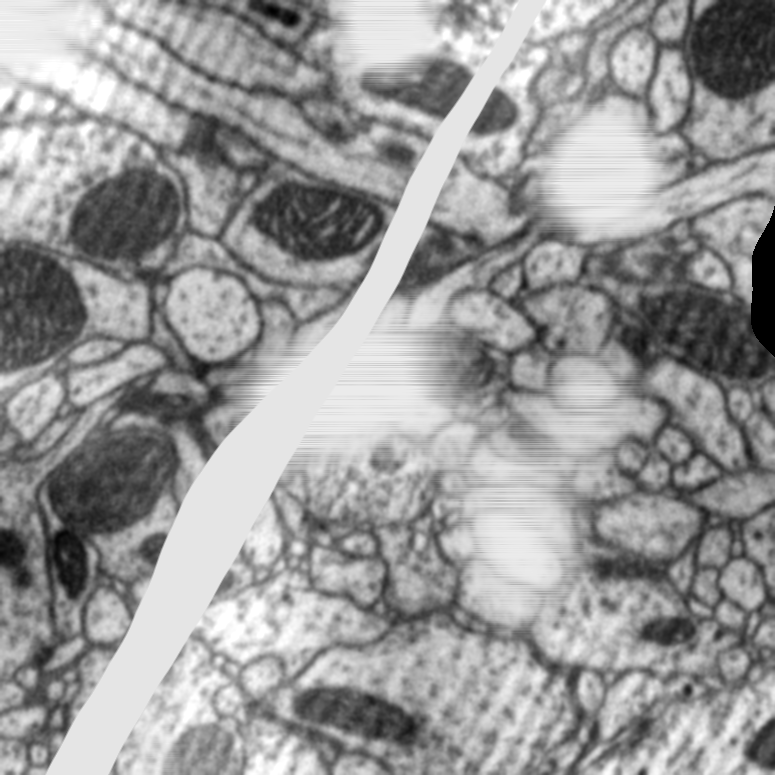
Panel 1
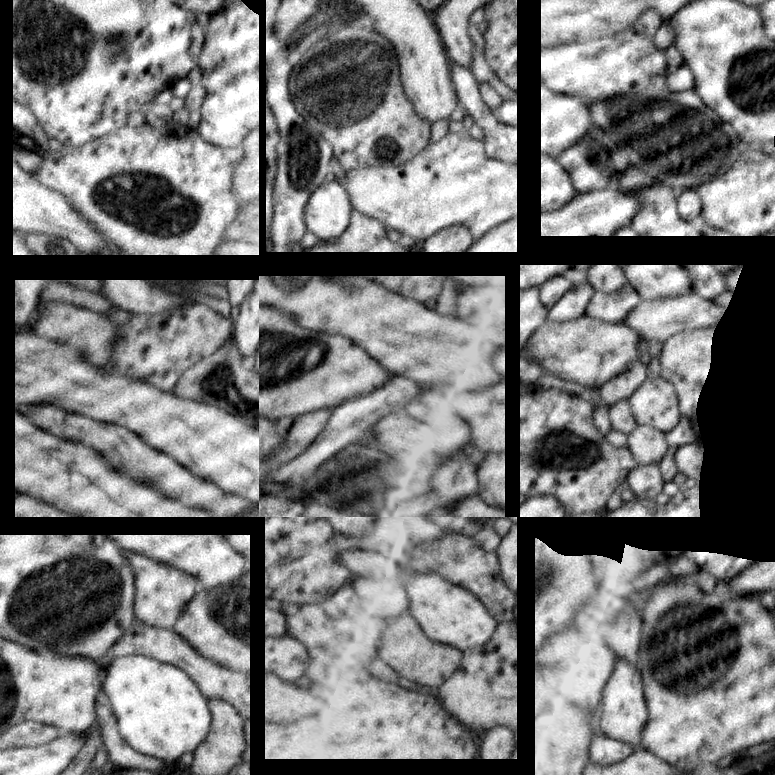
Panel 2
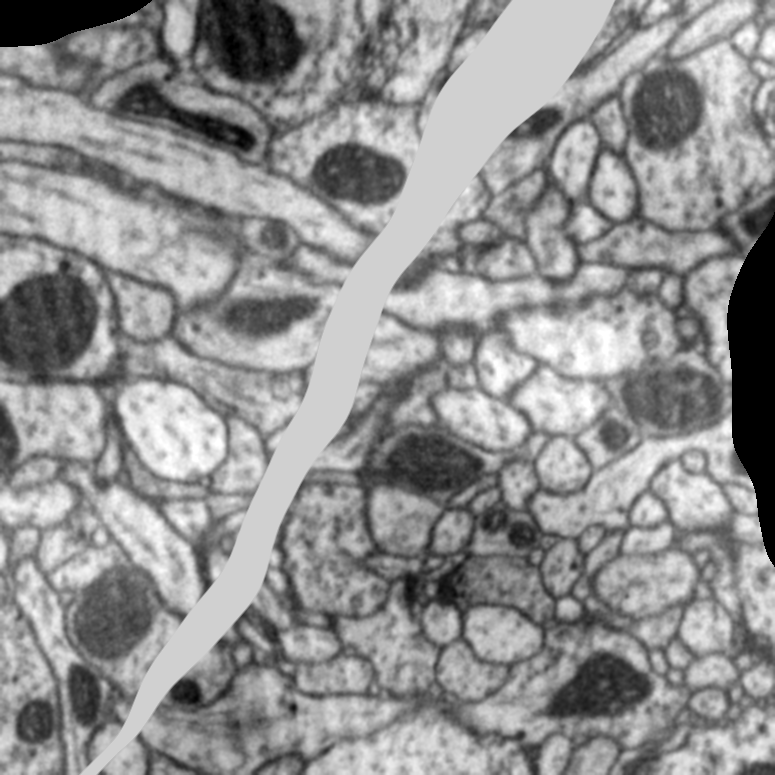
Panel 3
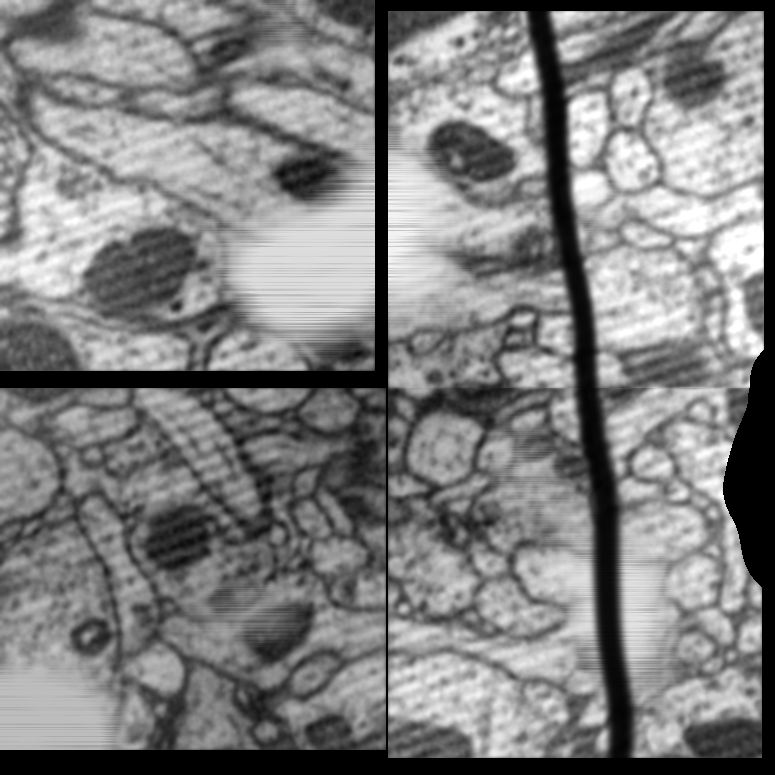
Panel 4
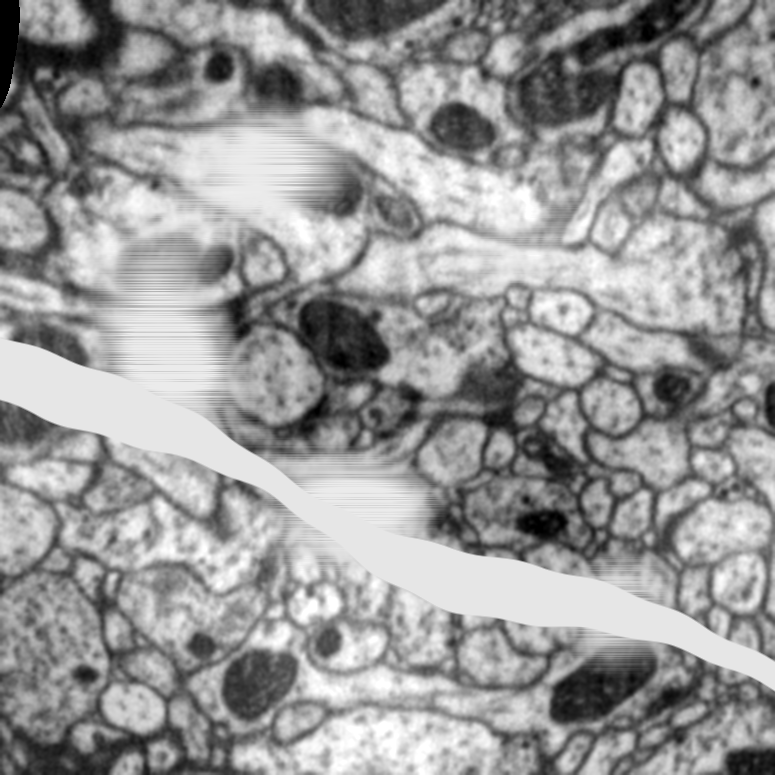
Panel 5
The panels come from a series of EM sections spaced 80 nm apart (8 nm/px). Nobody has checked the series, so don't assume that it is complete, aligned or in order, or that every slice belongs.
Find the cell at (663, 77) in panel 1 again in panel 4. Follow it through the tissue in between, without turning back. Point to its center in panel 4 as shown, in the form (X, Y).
(631, 165)

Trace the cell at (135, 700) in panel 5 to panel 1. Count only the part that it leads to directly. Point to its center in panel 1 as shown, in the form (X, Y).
(109, 618)

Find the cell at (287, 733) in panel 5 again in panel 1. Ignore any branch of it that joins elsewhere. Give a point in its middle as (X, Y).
(260, 680)

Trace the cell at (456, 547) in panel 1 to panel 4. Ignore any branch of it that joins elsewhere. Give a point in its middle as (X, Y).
(488, 564)

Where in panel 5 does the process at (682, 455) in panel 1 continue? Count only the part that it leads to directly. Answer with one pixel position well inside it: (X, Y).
(714, 466)

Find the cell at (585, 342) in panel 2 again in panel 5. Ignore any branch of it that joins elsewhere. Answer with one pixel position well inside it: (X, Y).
(713, 529)

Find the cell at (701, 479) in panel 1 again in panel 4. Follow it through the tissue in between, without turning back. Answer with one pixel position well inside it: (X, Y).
(630, 493)

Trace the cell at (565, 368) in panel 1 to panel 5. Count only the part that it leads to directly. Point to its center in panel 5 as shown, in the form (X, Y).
(614, 408)

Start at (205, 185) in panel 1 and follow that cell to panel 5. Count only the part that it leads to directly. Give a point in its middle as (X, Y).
(265, 267)

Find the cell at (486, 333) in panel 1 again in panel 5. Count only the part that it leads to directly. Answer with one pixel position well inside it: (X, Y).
(537, 352)

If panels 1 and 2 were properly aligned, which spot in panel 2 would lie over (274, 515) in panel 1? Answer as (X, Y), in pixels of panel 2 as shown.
(443, 82)

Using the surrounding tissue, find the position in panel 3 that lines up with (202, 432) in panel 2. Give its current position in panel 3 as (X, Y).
(135, 141)

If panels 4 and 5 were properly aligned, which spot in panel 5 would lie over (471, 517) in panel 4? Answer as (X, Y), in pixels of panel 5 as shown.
(475, 513)

